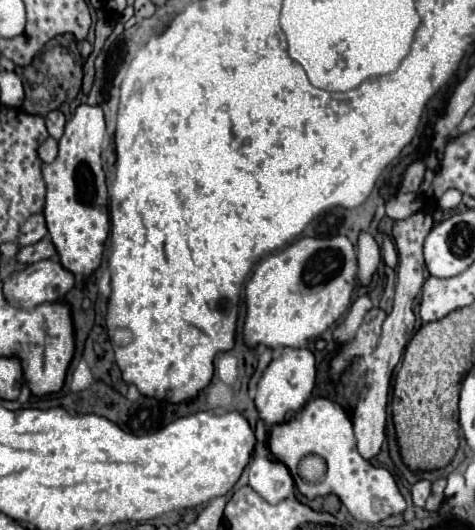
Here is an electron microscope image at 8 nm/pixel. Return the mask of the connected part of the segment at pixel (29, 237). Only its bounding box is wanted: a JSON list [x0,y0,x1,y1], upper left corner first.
[19,214,49,246]

